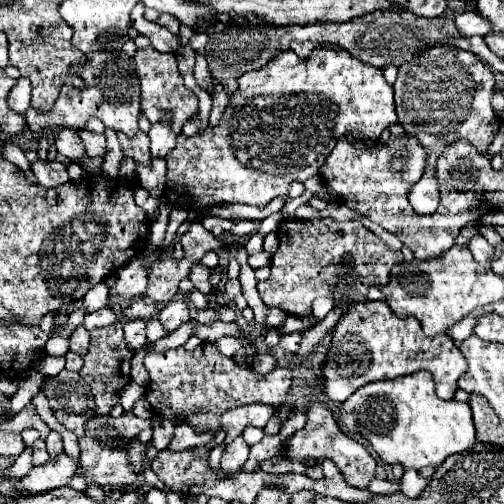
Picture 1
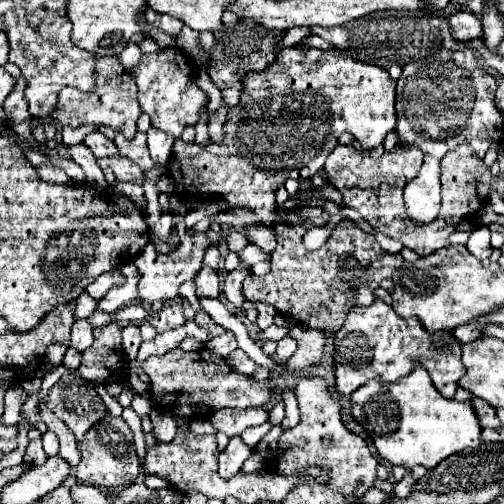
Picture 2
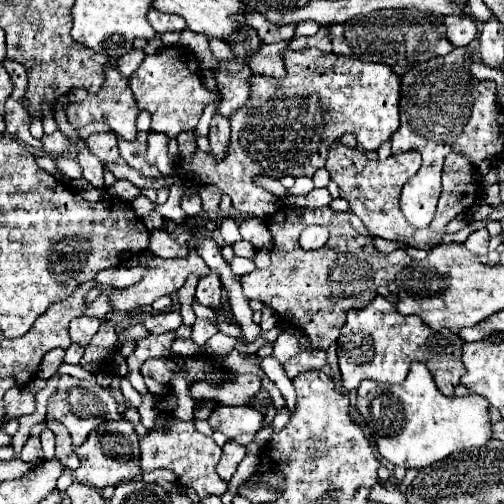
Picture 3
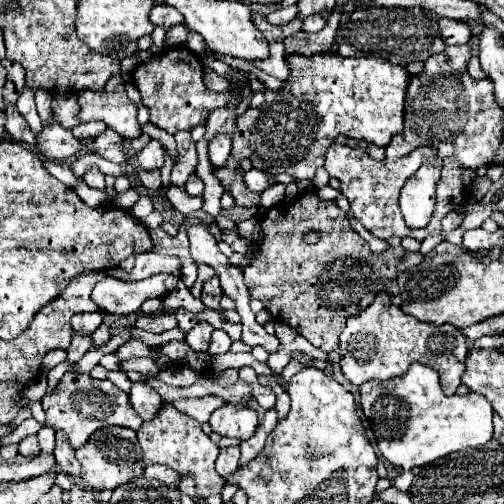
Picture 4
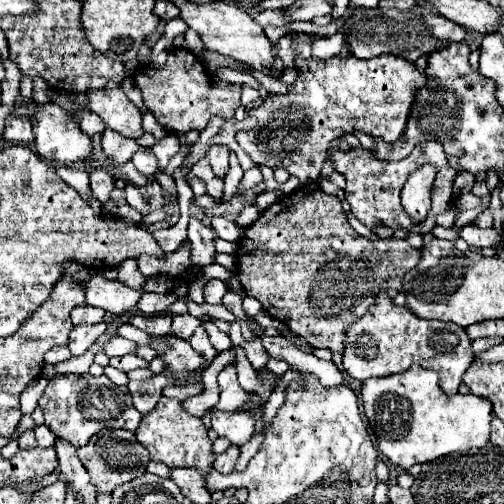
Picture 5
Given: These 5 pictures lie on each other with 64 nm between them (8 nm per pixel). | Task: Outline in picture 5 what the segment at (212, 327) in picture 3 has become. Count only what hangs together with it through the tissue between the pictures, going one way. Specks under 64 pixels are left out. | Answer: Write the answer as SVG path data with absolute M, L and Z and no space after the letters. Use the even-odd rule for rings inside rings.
M198 326L196 328L196 332L188 338L188 342L190 342L190 346L196 350L196 352L200 352L204 358L208 358L208 360L214 360L216 358L216 350L214 350L214 346L210 344L210 340L208 340L208 334L206 334L206 330L202 328L202 326Z

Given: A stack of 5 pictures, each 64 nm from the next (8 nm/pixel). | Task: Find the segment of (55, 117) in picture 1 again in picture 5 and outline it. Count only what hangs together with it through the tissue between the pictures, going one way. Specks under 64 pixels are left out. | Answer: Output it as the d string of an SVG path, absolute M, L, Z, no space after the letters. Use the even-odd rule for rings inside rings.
M120 86L102 88L96 92L88 92L86 108L98 114L110 130L120 132L128 138L140 138L142 130L142 114L140 110L128 100Z

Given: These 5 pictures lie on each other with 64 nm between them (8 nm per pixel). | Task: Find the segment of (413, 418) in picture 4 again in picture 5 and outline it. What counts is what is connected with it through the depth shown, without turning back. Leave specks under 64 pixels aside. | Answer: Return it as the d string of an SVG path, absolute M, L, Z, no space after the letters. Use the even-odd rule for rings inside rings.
M412 366L408 372L396 376L368 378L362 384L362 402L368 422L378 426L378 450L404 470L450 452L484 448L490 440L492 404L474 394L444 394L438 386L436 372L426 368Z

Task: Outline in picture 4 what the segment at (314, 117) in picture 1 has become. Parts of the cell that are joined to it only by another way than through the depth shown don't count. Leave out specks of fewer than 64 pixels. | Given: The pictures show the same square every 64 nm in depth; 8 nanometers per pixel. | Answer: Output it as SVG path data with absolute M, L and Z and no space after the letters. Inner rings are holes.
M312 54L286 56L290 76L282 84L280 90L266 90L266 102L260 108L248 108L244 114L236 116L236 132L232 138L232 154L224 168L212 168L220 184L226 192L232 194L236 206L250 208L250 190L244 184L244 170L240 166L242 160L250 160L252 168L270 172L272 176L280 174L288 168L302 168L302 178L314 178L316 170L324 166L324 156L330 144L338 138L338 134L350 134L354 140L364 140L374 146L388 146L390 138L402 132L404 120L404 96L410 76L402 66L394 66L382 58L344 58L340 54Z

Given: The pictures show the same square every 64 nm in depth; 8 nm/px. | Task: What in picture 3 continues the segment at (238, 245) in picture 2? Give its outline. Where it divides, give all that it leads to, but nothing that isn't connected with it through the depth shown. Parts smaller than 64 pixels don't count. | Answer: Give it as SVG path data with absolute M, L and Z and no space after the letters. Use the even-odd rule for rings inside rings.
M222 218L217 220L217 222L220 222L219 229L227 245L232 246L237 241L242 240L238 224L235 220L230 218Z

